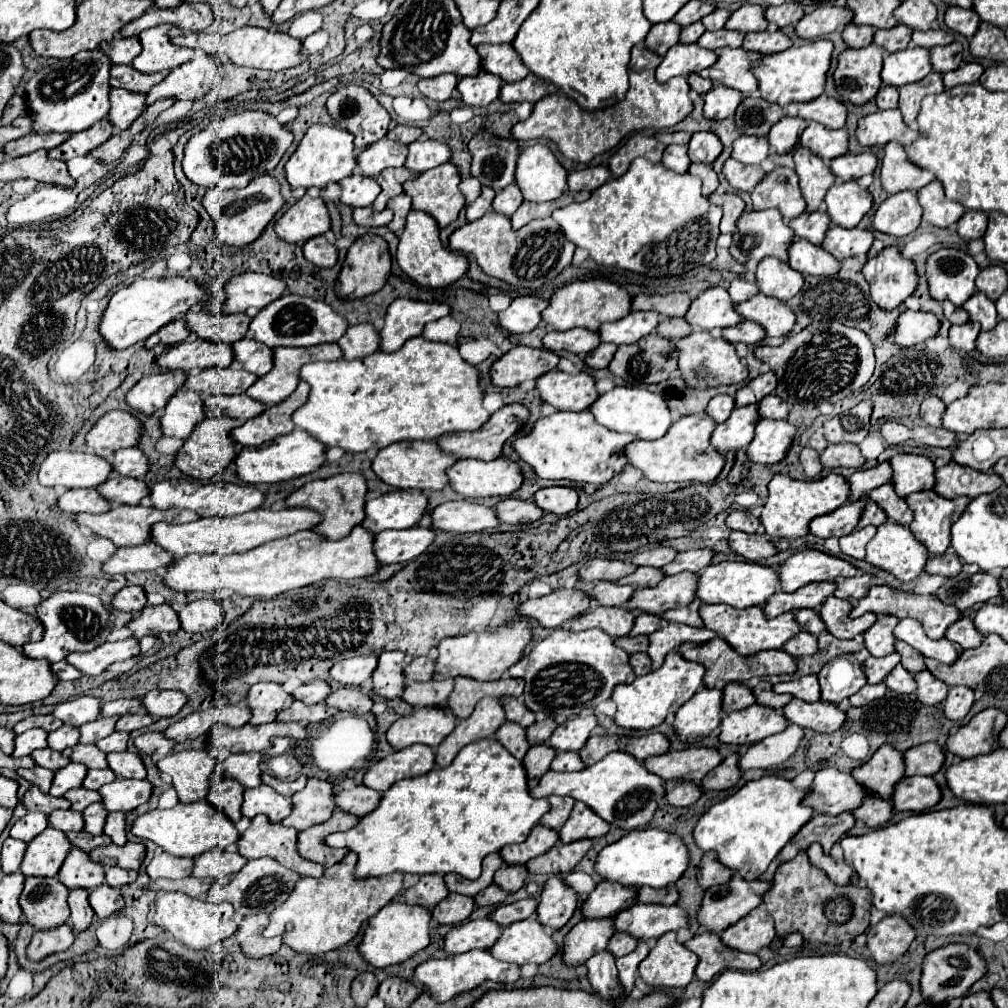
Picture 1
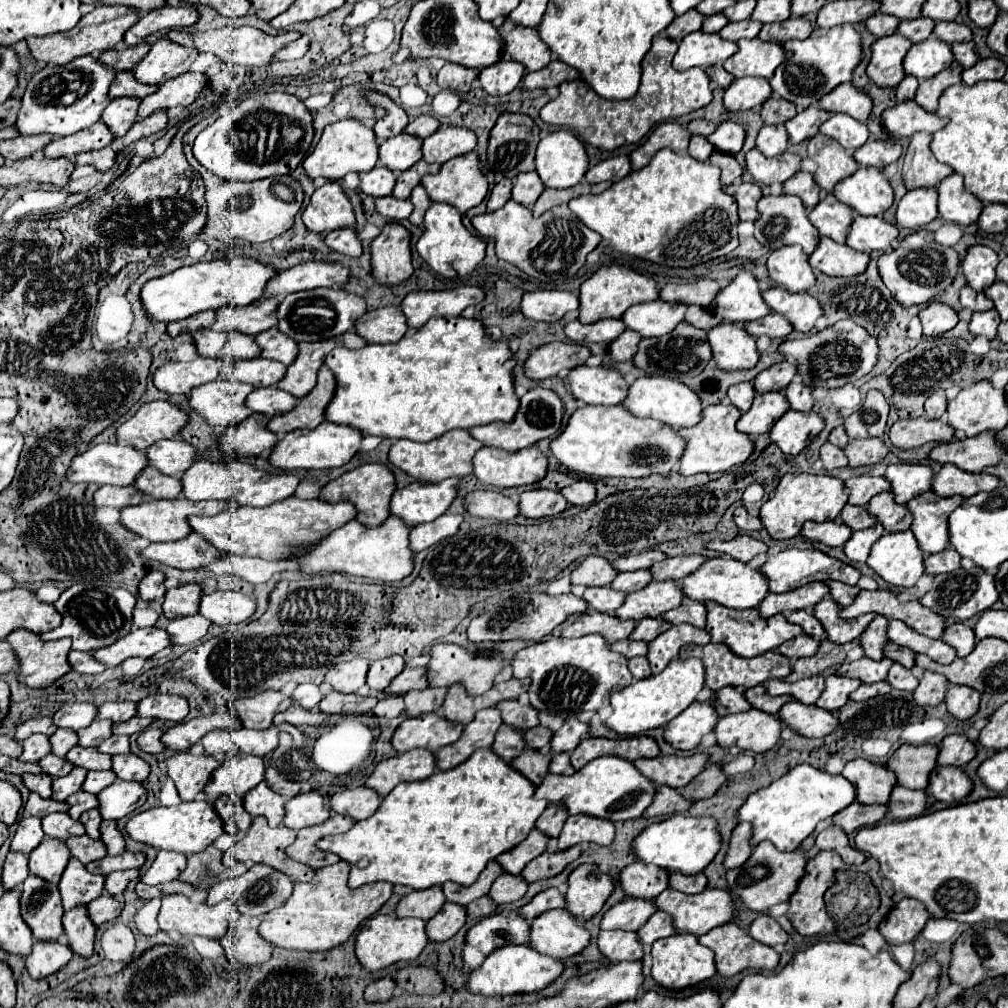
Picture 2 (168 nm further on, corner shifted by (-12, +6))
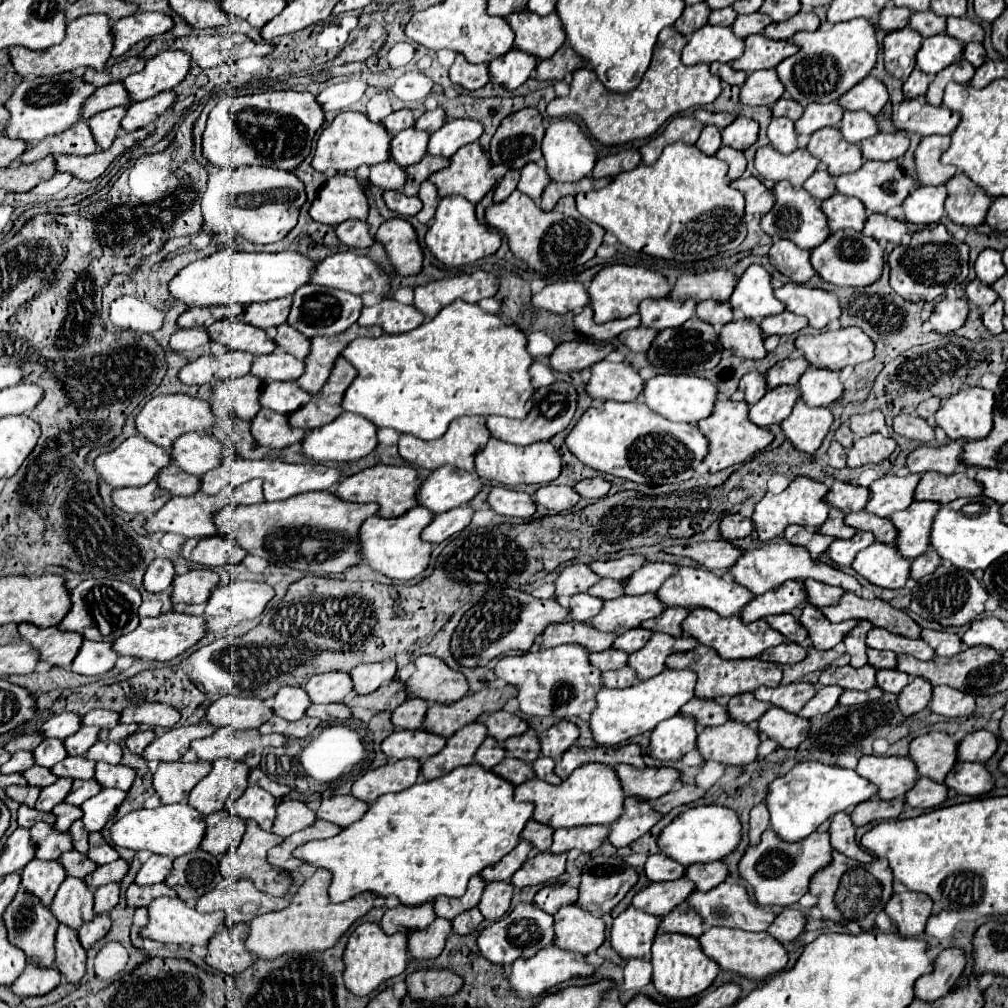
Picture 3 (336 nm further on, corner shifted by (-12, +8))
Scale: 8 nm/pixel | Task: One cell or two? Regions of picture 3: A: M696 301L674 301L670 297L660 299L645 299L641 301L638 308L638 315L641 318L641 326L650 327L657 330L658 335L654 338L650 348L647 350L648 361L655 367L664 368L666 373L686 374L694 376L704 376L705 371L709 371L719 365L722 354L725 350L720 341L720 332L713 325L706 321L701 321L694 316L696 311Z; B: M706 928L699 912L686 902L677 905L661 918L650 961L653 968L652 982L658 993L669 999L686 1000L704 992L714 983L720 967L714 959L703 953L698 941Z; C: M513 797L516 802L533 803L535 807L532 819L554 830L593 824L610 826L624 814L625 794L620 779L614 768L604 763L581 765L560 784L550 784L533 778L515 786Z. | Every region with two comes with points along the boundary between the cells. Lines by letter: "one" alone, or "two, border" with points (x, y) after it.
A: two, border (694, 316), (690, 317), (680, 326), (668, 327), (658, 332)
B: two, border (658, 933), (680, 932), (697, 938)
C: one

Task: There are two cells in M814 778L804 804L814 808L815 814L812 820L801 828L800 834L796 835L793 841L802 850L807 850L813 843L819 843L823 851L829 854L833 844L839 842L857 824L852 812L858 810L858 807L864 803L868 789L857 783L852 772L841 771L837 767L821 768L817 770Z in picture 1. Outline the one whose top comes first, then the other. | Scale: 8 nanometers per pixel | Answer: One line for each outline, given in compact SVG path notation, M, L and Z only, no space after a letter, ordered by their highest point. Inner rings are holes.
M837 767L817 770L804 804L815 809L816 814L840 815L853 812L864 803L868 789L857 783L852 772Z
M844 812L840 815L814 814L812 820L796 835L796 842L802 850L807 850L813 843L822 845L826 854L831 852L833 844L846 836L851 828L857 824L852 812Z

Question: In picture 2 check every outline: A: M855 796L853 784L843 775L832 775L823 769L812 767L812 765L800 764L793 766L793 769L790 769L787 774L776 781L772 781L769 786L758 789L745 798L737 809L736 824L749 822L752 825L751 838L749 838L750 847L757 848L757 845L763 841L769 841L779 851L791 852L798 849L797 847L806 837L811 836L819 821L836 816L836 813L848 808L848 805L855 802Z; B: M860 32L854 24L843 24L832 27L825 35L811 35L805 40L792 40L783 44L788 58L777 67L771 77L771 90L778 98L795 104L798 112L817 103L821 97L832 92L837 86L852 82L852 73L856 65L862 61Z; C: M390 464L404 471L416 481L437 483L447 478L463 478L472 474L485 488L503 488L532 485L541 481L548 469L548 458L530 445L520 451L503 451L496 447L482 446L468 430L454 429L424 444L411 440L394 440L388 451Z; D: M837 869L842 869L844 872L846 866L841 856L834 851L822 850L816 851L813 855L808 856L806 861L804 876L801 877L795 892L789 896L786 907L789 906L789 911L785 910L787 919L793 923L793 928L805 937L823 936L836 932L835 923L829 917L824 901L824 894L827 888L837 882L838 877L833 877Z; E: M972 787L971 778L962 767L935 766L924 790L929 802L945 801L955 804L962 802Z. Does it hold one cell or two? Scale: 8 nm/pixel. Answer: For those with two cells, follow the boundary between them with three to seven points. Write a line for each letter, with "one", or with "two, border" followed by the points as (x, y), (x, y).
A: one
B: one
C: two, border (482, 446), (472, 457), (472, 473)
D: one
E: one

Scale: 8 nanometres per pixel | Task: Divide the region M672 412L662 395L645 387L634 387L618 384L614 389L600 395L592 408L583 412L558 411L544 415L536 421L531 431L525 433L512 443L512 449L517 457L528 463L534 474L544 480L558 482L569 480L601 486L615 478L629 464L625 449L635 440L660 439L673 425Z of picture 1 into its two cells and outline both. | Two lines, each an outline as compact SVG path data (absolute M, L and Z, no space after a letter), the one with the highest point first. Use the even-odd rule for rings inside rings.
M618 384L614 389L600 395L588 411L593 413L597 423L617 432L629 432L636 440L660 439L673 425L672 412L662 395L645 387Z
M558 411L544 415L531 431L512 443L517 457L528 463L534 474L544 480L569 480L601 486L615 478L629 464L625 449L635 442L629 432L617 432L597 423L593 413Z

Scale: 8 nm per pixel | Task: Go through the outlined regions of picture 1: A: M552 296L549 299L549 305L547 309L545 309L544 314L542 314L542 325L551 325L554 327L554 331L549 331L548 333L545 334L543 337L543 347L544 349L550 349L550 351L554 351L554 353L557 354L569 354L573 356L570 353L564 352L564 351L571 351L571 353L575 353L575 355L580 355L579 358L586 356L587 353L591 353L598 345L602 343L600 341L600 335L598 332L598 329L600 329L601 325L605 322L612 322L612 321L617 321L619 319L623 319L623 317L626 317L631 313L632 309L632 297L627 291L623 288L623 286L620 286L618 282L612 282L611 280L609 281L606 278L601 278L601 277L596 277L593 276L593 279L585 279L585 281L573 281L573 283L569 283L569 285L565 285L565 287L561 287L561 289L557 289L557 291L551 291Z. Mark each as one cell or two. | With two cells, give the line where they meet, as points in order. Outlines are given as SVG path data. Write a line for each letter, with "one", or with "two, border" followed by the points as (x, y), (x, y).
A: two, border (555, 330), (584, 327), (597, 331)

